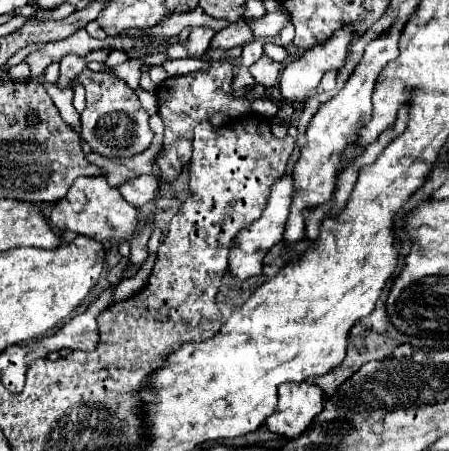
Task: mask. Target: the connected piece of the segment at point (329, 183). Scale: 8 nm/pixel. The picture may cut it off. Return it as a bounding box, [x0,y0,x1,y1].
[283,17,409,243]

